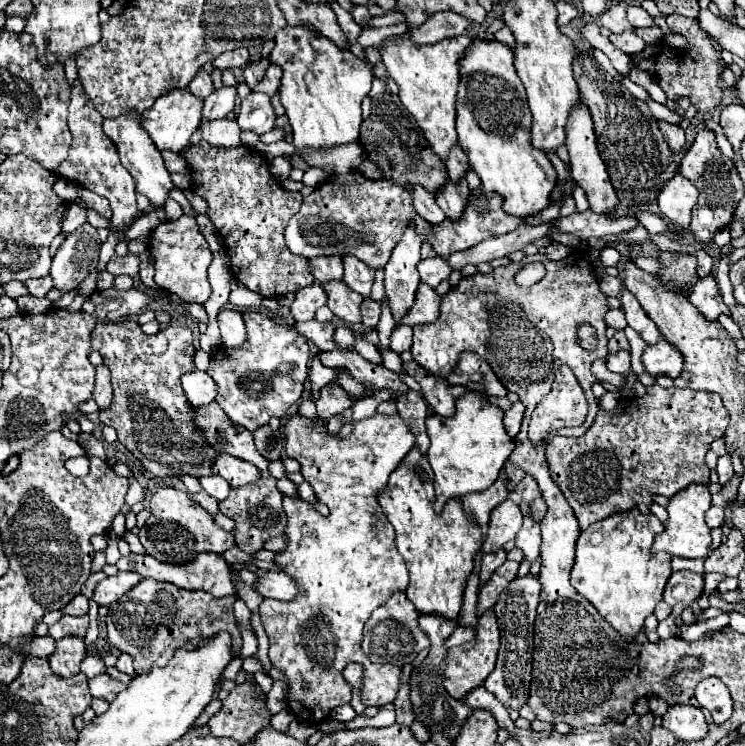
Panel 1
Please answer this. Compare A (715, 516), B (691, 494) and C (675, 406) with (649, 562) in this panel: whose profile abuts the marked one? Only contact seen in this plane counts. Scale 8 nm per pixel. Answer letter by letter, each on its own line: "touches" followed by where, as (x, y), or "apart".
A: apart
B: touches (653, 542)
C: touches (616, 514)

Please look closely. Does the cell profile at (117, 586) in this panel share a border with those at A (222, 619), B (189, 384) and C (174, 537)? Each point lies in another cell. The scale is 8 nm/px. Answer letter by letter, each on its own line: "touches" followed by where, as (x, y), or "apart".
A: touches (126, 591)
B: apart
C: apart

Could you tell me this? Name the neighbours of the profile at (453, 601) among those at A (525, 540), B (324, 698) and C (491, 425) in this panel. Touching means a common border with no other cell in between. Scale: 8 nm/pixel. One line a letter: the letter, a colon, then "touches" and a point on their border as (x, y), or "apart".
A: apart
B: touches (391, 523)
C: touches (435, 492)

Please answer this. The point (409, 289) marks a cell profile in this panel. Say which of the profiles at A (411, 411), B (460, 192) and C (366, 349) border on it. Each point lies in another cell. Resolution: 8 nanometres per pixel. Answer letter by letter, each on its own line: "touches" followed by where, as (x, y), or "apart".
A: apart
B: apart
C: apart

